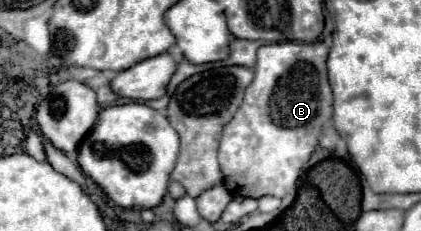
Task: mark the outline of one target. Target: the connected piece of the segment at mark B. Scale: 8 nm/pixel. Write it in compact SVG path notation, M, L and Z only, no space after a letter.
M323 41L317 43L269 43L259 47L255 63L255 79L245 89L243 103L233 119L225 125L219 145L219 165L223 171L223 185L231 195L259 199L263 195L285 197L295 189L301 169L305 169L311 153L317 147L321 127L331 119L333 95L327 81L327 53L329 47Z

